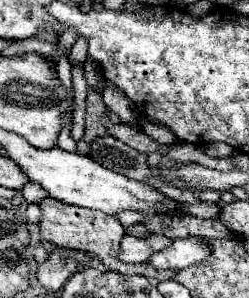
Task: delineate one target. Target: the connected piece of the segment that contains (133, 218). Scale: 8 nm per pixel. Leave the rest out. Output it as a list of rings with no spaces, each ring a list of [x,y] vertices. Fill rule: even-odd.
[[[122,210],[122,212],[118,212],[118,214],[116,214],[116,218],[118,218],[126,228],[128,228],[128,226],[132,226],[132,224],[138,224],[144,216],[146,216],[146,214],[136,212],[136,210]]]

